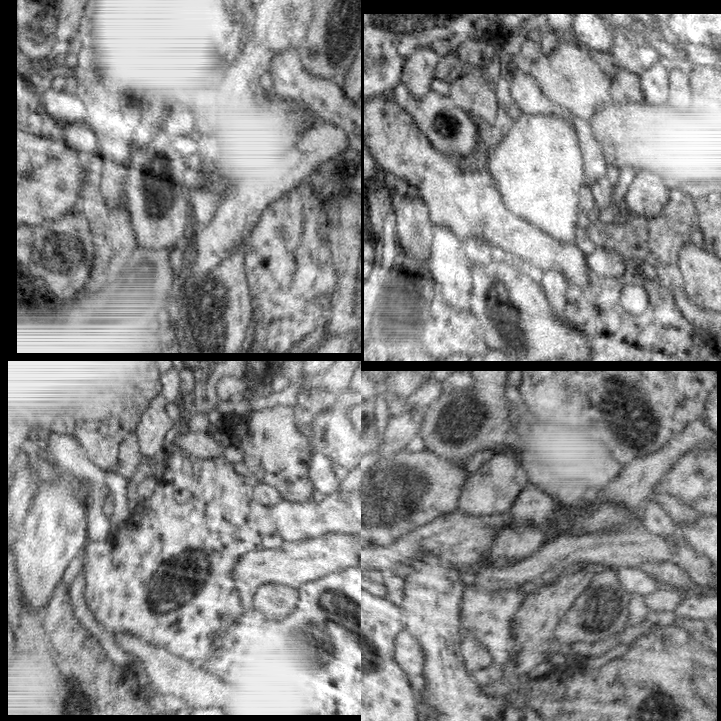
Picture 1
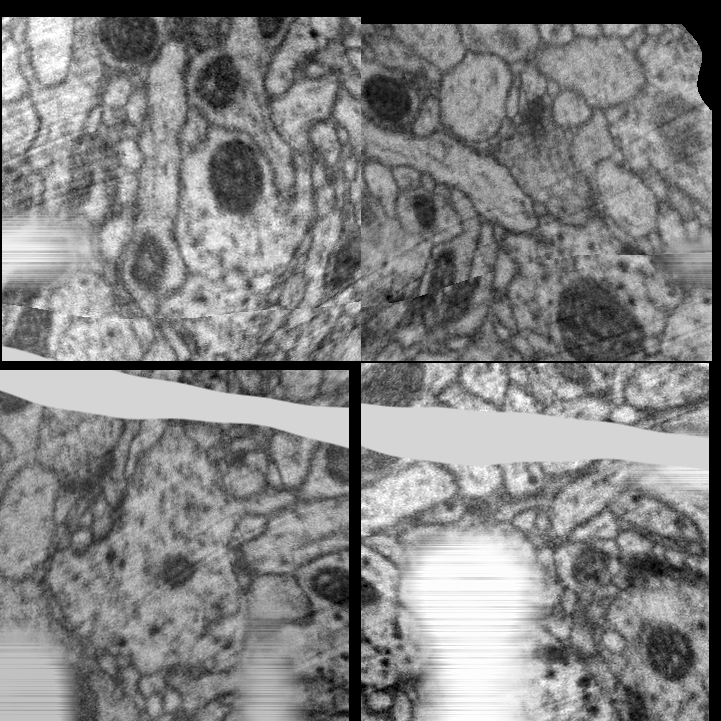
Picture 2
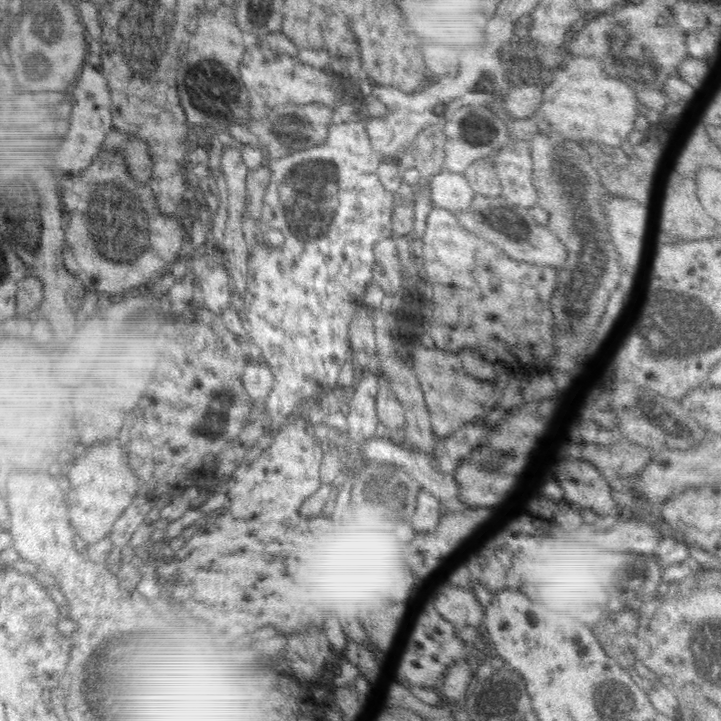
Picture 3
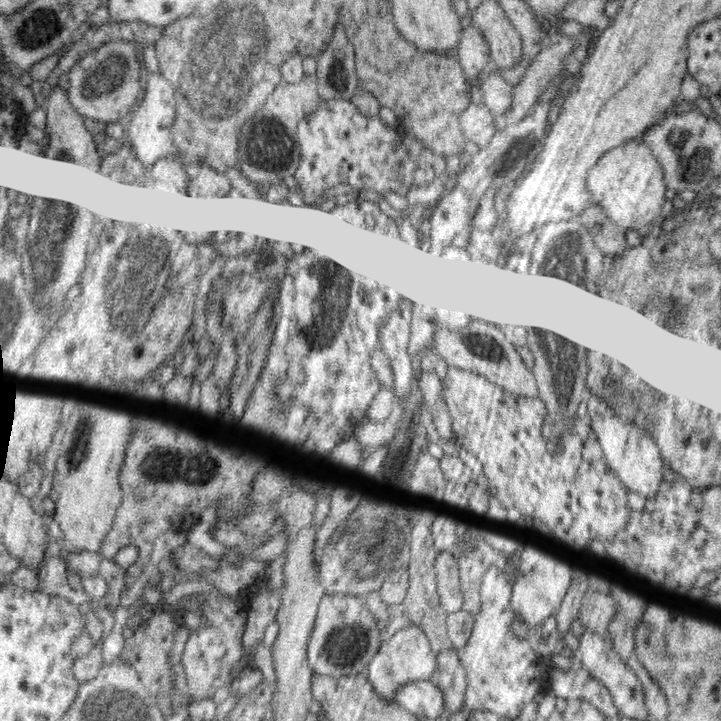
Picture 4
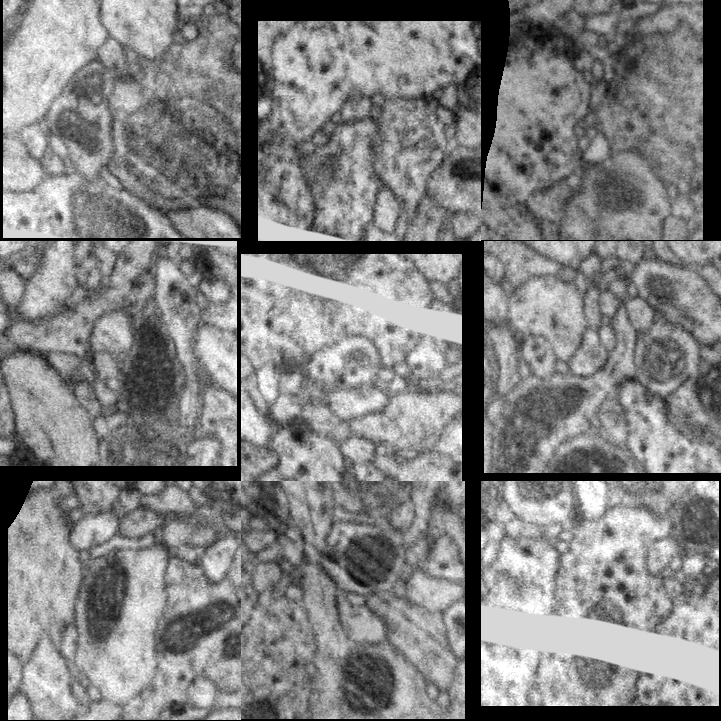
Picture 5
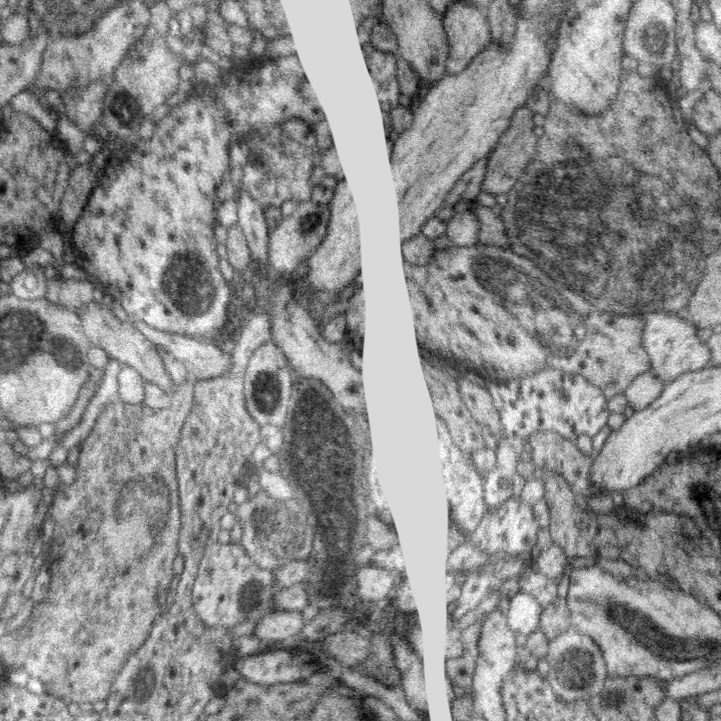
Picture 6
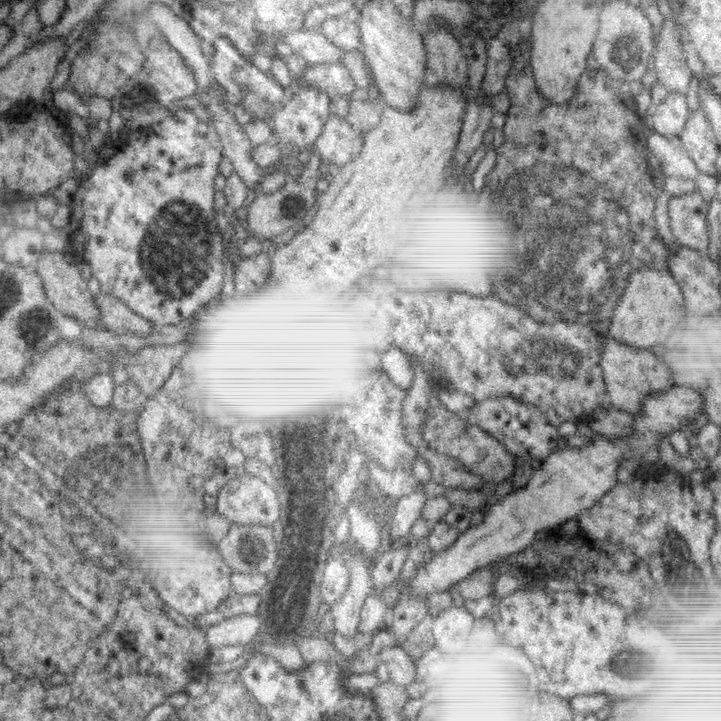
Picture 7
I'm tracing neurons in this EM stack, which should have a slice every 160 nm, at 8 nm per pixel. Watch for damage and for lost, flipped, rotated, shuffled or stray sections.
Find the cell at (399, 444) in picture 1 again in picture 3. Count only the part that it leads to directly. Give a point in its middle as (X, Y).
(452, 452)

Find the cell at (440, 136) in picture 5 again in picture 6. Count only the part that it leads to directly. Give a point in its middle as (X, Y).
(282, 168)

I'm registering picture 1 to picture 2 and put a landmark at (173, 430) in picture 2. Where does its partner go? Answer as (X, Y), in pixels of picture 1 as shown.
(205, 442)

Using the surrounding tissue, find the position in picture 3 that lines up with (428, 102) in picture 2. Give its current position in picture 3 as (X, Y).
(521, 129)

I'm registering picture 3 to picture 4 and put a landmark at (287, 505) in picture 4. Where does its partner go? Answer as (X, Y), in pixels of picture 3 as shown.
(307, 468)

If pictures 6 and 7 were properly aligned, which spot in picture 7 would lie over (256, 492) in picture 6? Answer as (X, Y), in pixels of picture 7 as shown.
(230, 489)

